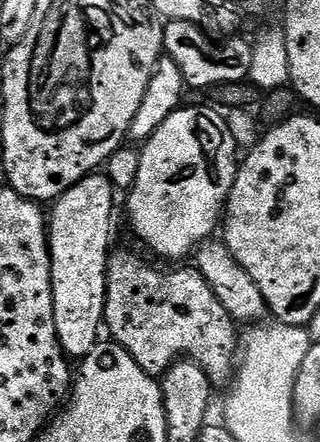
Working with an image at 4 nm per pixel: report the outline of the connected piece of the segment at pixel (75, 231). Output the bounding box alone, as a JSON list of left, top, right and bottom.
[46,173,112,360]

